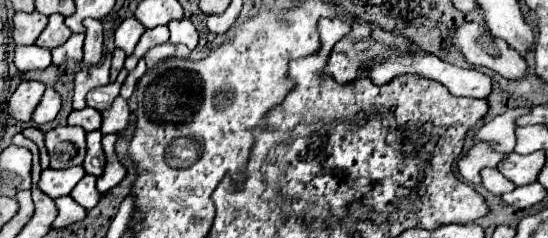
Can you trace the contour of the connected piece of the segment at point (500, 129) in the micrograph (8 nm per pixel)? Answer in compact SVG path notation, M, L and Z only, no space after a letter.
M516 108L516 110L508 110L500 116L496 116L494 120L476 128L474 138L478 142L492 142L496 146L496 150L510 154L516 146L516 118L528 114L528 110L530 108Z

